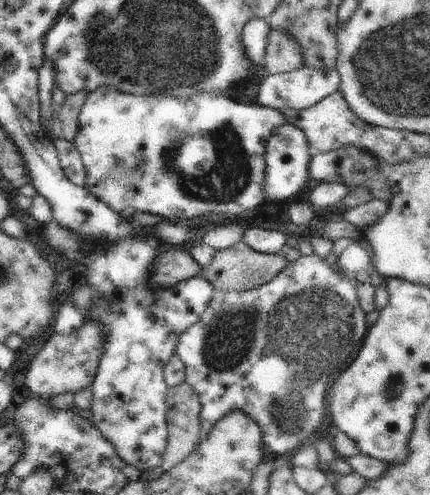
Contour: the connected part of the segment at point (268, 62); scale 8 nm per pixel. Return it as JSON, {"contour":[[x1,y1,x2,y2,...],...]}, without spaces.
{"contour":[[270,31,262,65,268,74,279,75,296,70,302,66,300,45,287,32]]}

